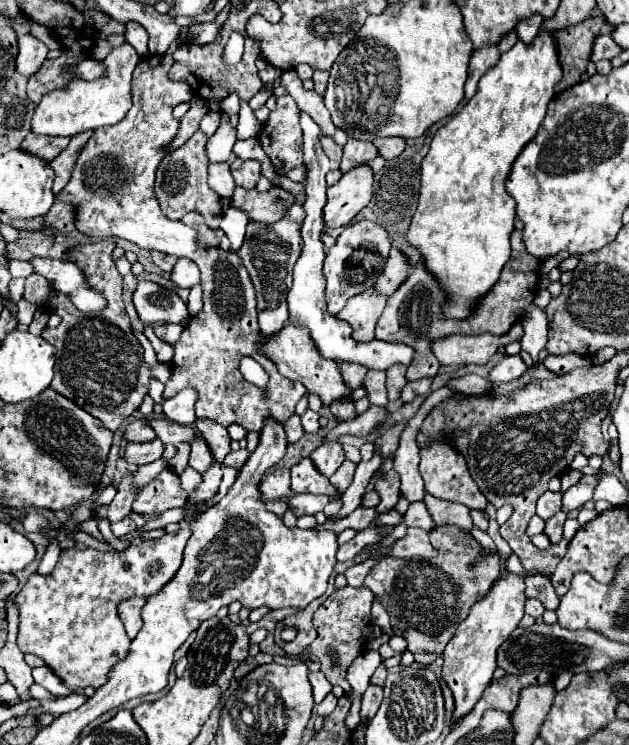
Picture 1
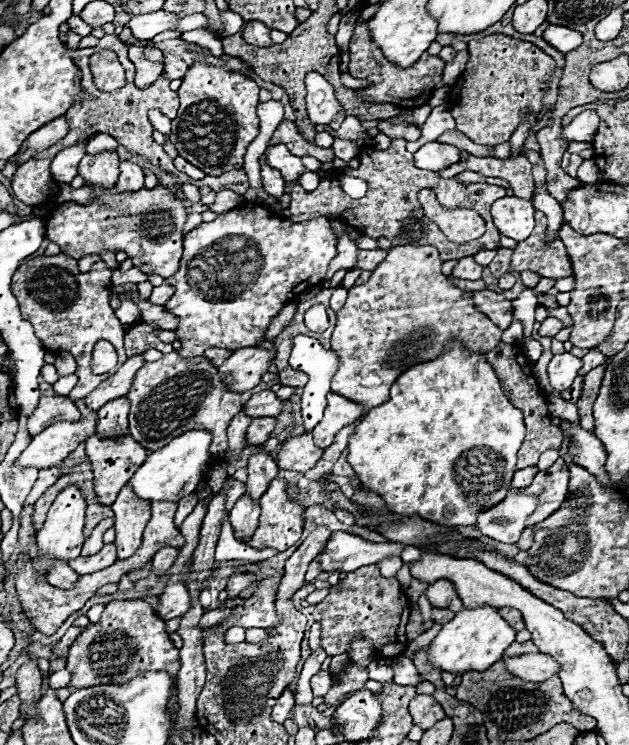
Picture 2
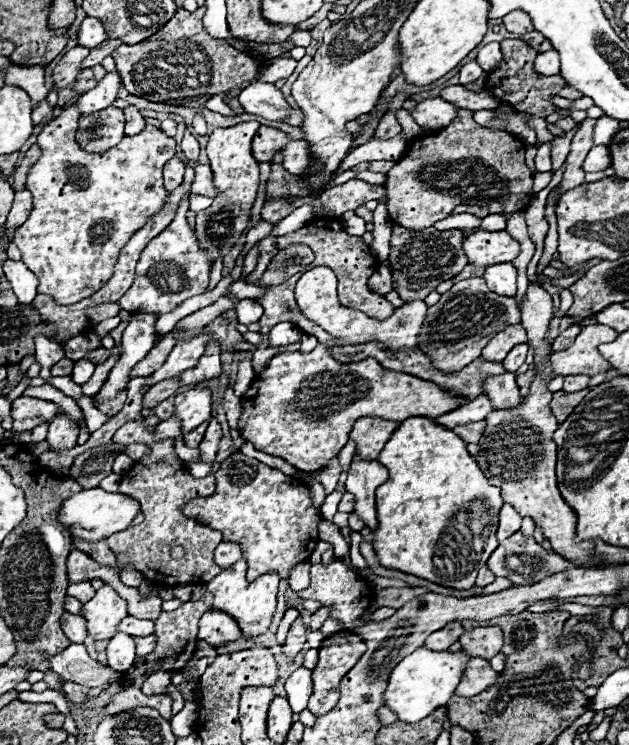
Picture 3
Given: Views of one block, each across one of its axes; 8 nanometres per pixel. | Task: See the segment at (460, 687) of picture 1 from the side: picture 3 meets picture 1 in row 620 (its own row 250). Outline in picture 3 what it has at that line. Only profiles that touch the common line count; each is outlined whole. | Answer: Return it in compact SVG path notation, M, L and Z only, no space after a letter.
M474 232L462 242L462 250L468 264L492 266L498 262L512 262L520 252L520 244L506 232Z

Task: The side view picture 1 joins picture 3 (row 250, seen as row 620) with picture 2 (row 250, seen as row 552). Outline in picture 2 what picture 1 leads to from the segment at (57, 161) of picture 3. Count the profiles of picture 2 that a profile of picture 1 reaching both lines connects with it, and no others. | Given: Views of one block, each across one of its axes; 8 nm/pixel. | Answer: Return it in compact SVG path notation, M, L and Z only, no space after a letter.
M84 184L92 190L90 204L64 202L44 218L46 238L60 246L64 254L80 260L100 252L126 252L132 264L144 274L158 274L170 278L182 258L182 236L186 224L186 206L176 190L156 184L152 190L146 186L138 192L120 192L116 186L102 190L100 186Z

